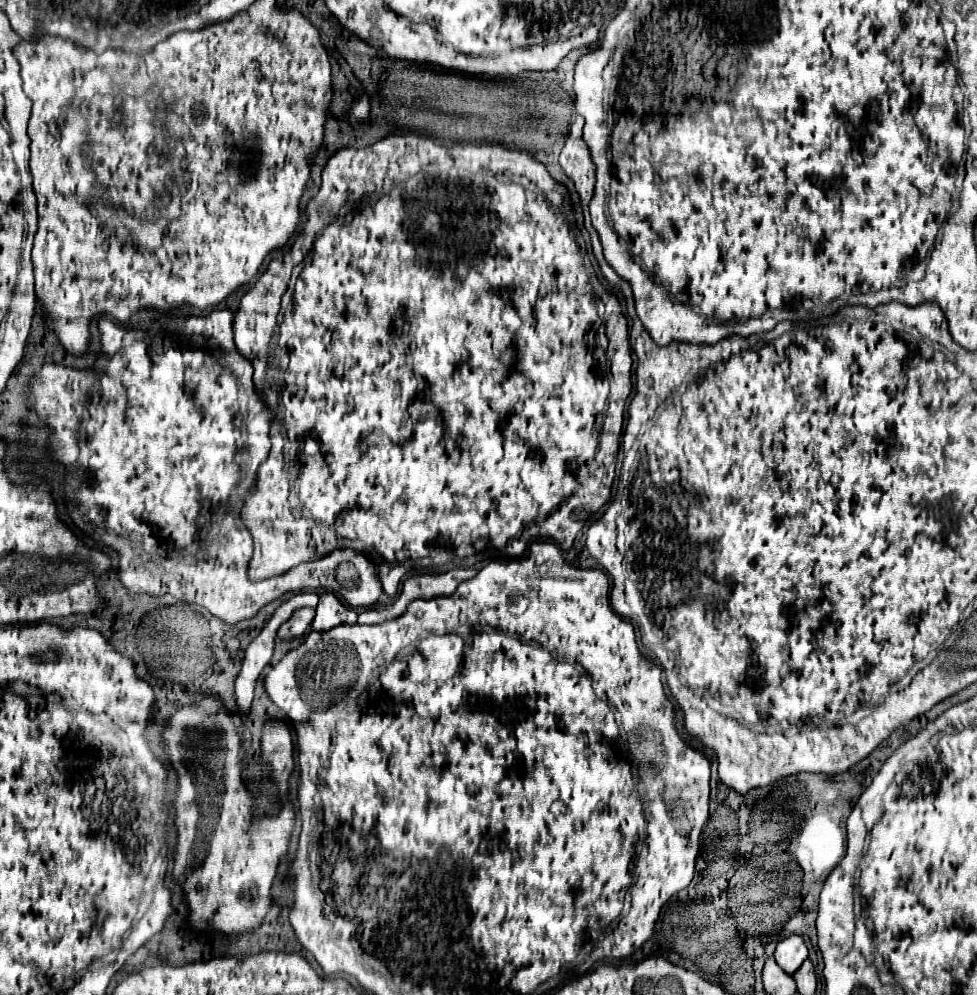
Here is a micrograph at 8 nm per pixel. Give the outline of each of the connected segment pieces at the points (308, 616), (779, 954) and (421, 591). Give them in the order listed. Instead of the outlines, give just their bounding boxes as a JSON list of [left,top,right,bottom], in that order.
[[277,608,313,640],[775,934,807,974],[391,568,475,618]]

